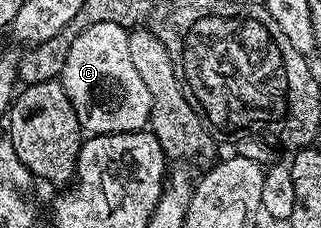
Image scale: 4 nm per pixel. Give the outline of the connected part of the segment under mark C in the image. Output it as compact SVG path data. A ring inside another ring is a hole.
M101 21L97 25L89 25L71 42L69 57L65 57L65 69L61 82L73 109L77 113L77 121L84 132L91 135L112 135L126 131L141 131L148 126L151 117L151 98L149 89L145 89L145 81L141 81L141 73L133 65L129 57L128 28Z

